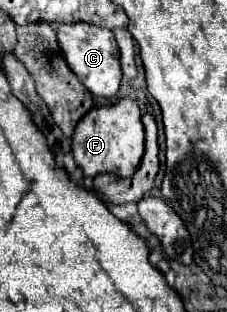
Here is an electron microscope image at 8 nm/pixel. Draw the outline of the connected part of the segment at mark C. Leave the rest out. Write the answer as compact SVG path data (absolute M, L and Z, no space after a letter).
M59 25L57 27L59 47L63 51L63 57L69 65L69 69L83 81L83 85L97 97L115 97L121 85L121 65L119 65L119 47L115 43L115 37L109 29L97 27L97 25Z

